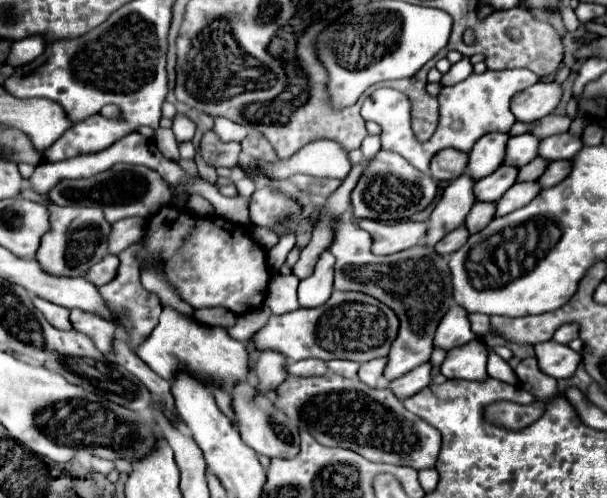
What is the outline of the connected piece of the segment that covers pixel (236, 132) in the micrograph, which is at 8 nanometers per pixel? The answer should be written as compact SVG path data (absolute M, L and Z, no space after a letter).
M214 117L214 129L212 129L222 141L242 141L246 137L246 127L240 123L234 123L226 117Z

